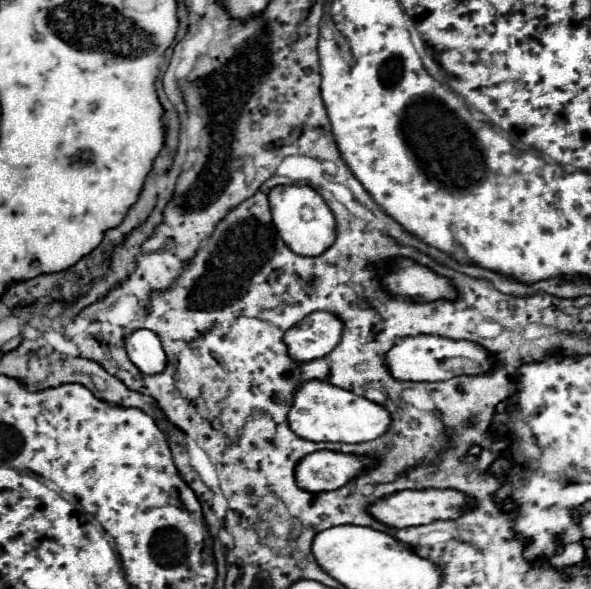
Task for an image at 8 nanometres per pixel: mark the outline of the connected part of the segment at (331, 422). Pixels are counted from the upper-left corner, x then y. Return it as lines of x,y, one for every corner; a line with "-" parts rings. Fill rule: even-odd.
318,379
304,381
294,391
292,405
288,411
288,427
298,437
308,441
362,443
362,441
372,441
382,433
386,433
388,425
390,425
390,413
382,405

